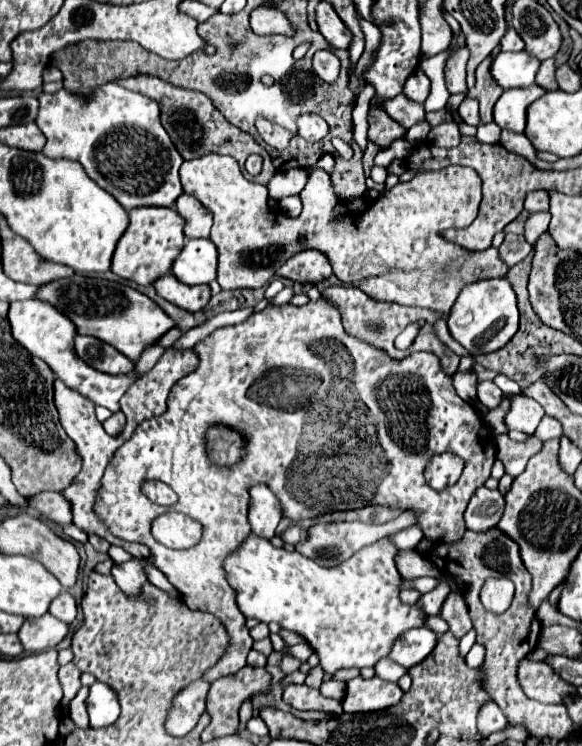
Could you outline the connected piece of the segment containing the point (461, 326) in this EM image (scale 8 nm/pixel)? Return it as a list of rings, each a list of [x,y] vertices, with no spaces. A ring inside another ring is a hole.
[[[490,278],[464,286],[448,314],[448,330],[472,356],[488,354],[506,346],[518,330],[518,308],[510,282],[506,278]]]

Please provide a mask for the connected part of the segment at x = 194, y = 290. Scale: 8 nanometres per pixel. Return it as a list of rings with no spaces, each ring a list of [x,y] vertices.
[[[164,274],[154,282],[156,294],[168,300],[170,304],[188,310],[188,312],[198,312],[202,310],[208,300],[210,300],[210,288],[208,286],[188,286],[180,284],[172,274]]]

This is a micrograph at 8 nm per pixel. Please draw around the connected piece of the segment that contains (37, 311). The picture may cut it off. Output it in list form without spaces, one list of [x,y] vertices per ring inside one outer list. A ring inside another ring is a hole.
[[[24,300],[24,302],[10,302],[8,310],[8,322],[12,328],[12,336],[18,344],[22,344],[32,356],[44,360],[56,378],[60,378],[68,388],[80,392],[84,398],[92,400],[94,404],[103,406],[112,413],[120,411],[119,400],[122,394],[134,384],[134,380],[140,378],[136,370],[130,370],[126,374],[104,374],[90,366],[86,366],[74,352],[74,336],[76,328],[74,324],[62,316],[62,312],[56,312],[54,306],[42,302],[42,300]]]

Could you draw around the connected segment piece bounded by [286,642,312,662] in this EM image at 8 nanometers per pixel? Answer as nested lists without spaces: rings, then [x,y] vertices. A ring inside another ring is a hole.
[[[302,642],[302,644],[298,644],[298,646],[290,646],[290,648],[286,650],[286,654],[292,654],[294,658],[306,662],[306,658],[312,654],[312,648],[310,648],[306,642]]]

